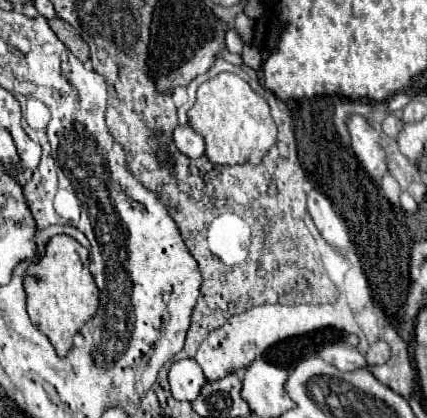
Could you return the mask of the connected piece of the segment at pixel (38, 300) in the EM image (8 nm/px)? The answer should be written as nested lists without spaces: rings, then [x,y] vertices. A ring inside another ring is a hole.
[[[53,236],[47,242],[45,254],[25,270],[23,288],[31,322],[51,340],[57,354],[65,356],[73,346],[73,336],[89,318],[93,318],[99,306],[99,290],[89,272],[87,248],[71,236]]]

